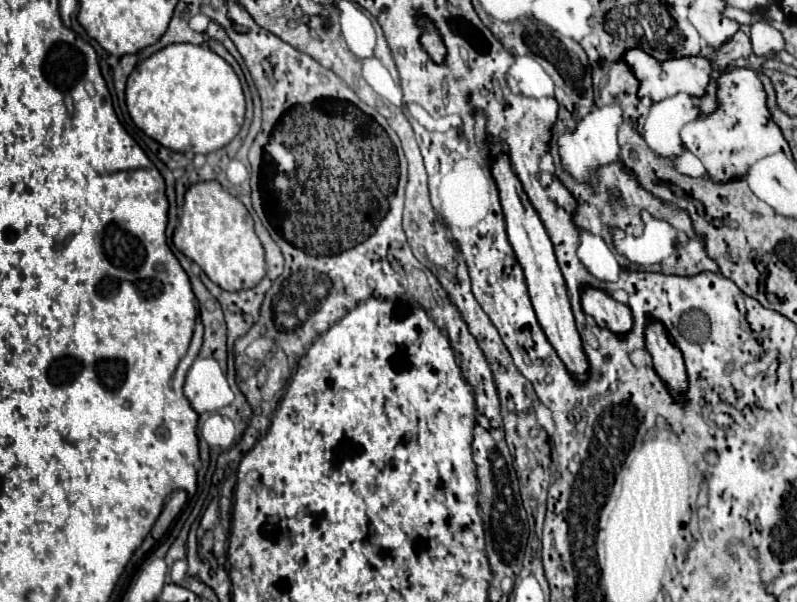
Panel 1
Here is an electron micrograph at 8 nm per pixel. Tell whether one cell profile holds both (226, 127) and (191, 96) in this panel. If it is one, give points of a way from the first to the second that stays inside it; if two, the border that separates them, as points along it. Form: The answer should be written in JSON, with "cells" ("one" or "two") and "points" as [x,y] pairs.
{"cells":"one","points":[[212,111]]}

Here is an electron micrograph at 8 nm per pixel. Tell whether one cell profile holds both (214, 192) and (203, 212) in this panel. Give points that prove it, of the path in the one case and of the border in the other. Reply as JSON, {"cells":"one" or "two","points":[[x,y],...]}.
{"cells":"one","points":[[207,194]]}

